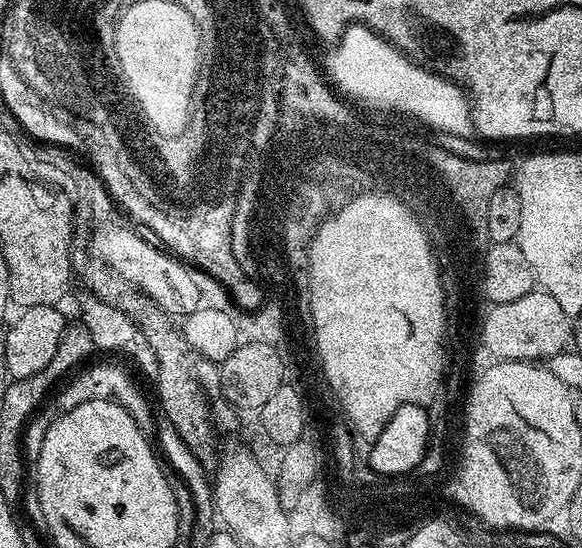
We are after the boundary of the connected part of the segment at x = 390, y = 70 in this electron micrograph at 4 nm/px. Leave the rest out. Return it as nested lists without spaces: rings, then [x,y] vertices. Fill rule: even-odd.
[[[365,25],[346,28],[330,49],[323,71],[338,94],[365,107],[409,115],[435,129],[438,134],[474,136],[472,106],[464,89],[425,66],[410,61],[404,53],[398,52]]]

